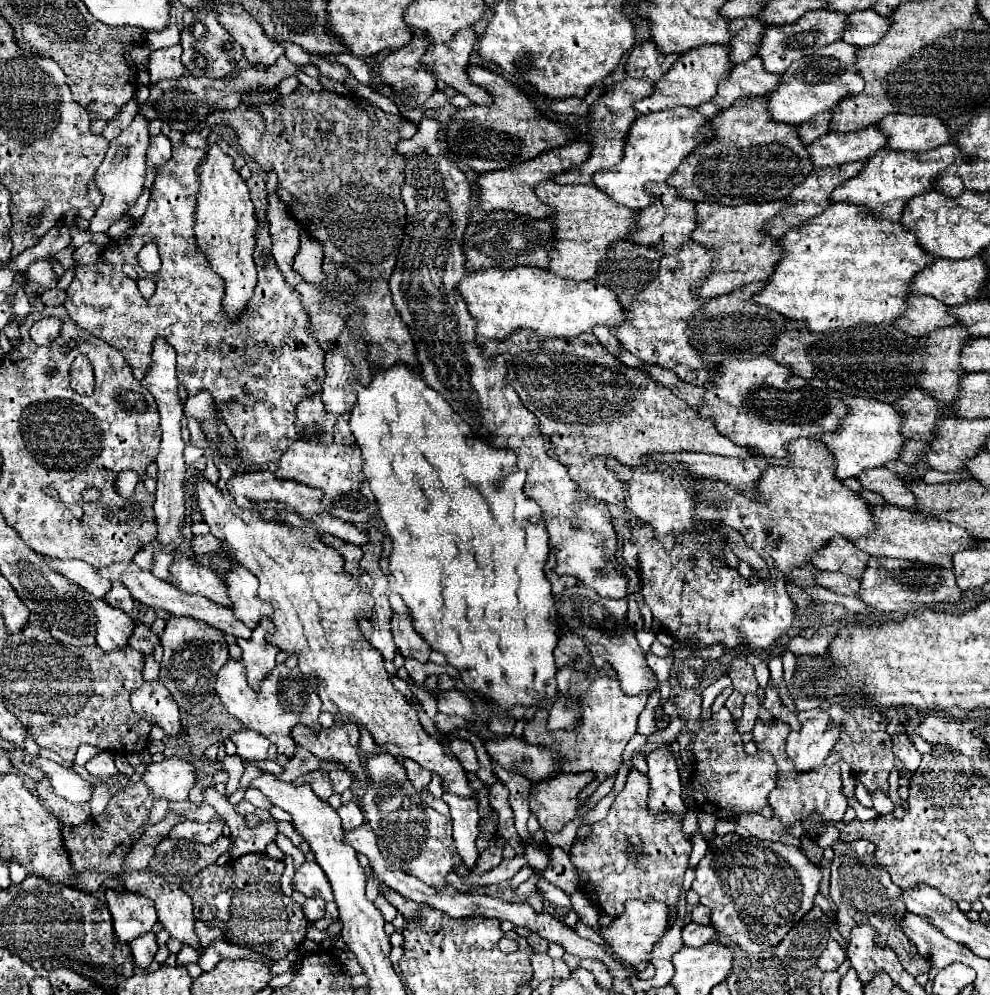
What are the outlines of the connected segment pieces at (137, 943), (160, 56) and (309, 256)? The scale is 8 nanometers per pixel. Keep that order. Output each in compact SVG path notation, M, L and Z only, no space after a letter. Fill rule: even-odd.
M145 932L143 936L135 938L129 946L131 946L131 952L133 952L135 966L137 966L137 968L147 968L147 966L153 962L155 952L159 950L157 934L155 934L155 932Z
M169 46L151 52L149 56L149 72L151 72L151 82L159 80L171 80L171 78L183 78L187 68L181 62L181 46Z
M301 232L301 248L295 256L293 268L303 276L305 282L321 282L327 288L327 278L321 270L321 260L323 260L321 244L309 238L305 232Z

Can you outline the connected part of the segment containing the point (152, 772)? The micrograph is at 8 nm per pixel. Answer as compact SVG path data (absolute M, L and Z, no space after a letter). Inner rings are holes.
M169 756L159 764L149 764L143 776L143 782L157 798L187 800L189 790L197 782L197 768L179 756Z

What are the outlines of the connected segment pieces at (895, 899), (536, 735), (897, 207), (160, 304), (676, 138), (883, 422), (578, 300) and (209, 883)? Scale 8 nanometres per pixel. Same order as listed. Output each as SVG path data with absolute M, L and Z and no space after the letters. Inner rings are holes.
M857 840L855 844L845 844L845 842L835 842L833 846L833 860L831 860L831 886L829 886L829 894L831 900L837 906L837 930L843 938L849 936L851 928L859 926L859 924L869 924L875 928L875 942L879 946L889 946L899 962L903 964L903 968L913 974L919 976L921 972L927 972L927 960L923 960L913 942L901 932L899 928L899 920L905 914L905 904L901 900L901 890L891 882L889 872L883 870L879 864L873 862L873 852L875 846L867 840Z
M569 662L557 672L557 690L567 698L567 704L575 704L581 708L579 726L573 730L549 730L547 710L541 708L527 722L523 736L531 744L543 744L547 748L557 750L565 758L561 772L593 770L597 778L581 794L581 800L587 800L587 796L591 796L601 782L605 782L619 770L621 754L637 730L637 718L647 704L647 696L627 696L619 688L619 678L615 676L615 670L609 664L605 664L601 670L595 670L591 666L589 672L577 674L575 662Z
M955 142L943 144L929 152L895 152L887 148L879 150L873 158L867 160L865 168L855 178L849 178L845 184L831 192L831 200L859 204L869 212L875 212L877 218L899 222L907 200L911 200L911 196L935 190L935 180L957 156L961 156L961 148Z
M185 142L173 144L173 156L159 168L149 206L143 214L143 218L133 226L133 230L127 232L125 238L111 240L103 252L99 254L99 260L91 266L77 266L75 278L67 288L67 300L65 308L69 316L83 328L89 330L93 336L111 342L117 346L131 368L139 368L147 372L151 368L151 348L153 340L163 336L177 352L177 378L179 384L185 386L187 394L193 396L197 392L209 392L215 400L217 418L199 422L207 440L217 446L221 458L227 456L223 452L223 446L219 444L219 424L225 424L231 430L231 436L235 438L235 456L241 462L249 462L253 466L265 466L271 462L277 462L279 456L285 452L285 448L299 438L297 432L297 404L317 394L323 376L325 376L325 352L317 338L309 332L309 312L305 310L301 302L301 294L295 292L293 286L289 286L275 264L275 258L271 254L271 234L269 234L269 222L259 224L255 232L255 252L253 260L259 272L259 282L255 286L255 296L249 300L243 314L235 320L229 320L223 314L223 292L225 284L223 278L213 272L209 260L199 252L197 240L193 234L195 226L195 200L199 192L199 176L197 166L203 160L205 150L193 150ZM145 242L155 242L161 256L161 270L157 274L147 274L135 260L139 248ZM129 262L137 270L139 278L151 278L157 284L157 290L151 298L143 298L137 280L131 280L121 272L121 264Z
M679 106L655 114L639 116L627 136L625 142L625 156L623 160L609 168L595 174L593 184L609 194L619 204L625 204L635 210L643 210L655 202L651 194L647 194L647 182L665 182L671 174L677 172L679 164L699 146L711 142L715 138L715 128L711 128L711 120L701 116L695 108Z
M849 398L849 416L843 420L837 434L823 434L819 440L827 444L837 460L835 476L845 480L849 476L859 476L859 472L869 468L883 468L887 462L899 460L903 452L903 422L905 416L891 404L867 398Z
M517 266L513 270L481 270L475 274L467 274L467 280L459 282L459 292L467 302L467 308L471 316L477 320L477 334L485 338L505 338L517 328L529 328L537 332L539 336L551 336L551 338L571 338L579 336L581 332L593 332L593 326L607 326L615 328L619 324L627 324L625 320L625 308L619 302L619 296L595 280L589 282L575 282L561 276L555 276L547 272L545 268L533 268L533 266Z
M259 854L241 856L241 860L231 860L225 866L211 864L193 880L181 884L181 888L193 900L195 918L211 928L221 928L233 944L267 954L271 960L283 960L305 940L309 922L303 916L301 906L281 892L279 880L261 878L261 864L251 866L251 856Z

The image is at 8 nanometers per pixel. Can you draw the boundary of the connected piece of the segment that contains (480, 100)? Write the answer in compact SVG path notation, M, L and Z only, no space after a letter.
M465 28L457 32L451 42L433 44L423 56L423 64L435 72L437 80L443 80L445 84L453 86L455 90L465 94L473 104L485 106L491 104L495 96L491 96L485 88L473 84L471 78L467 76L469 58L475 42L477 42L477 34L471 28Z

